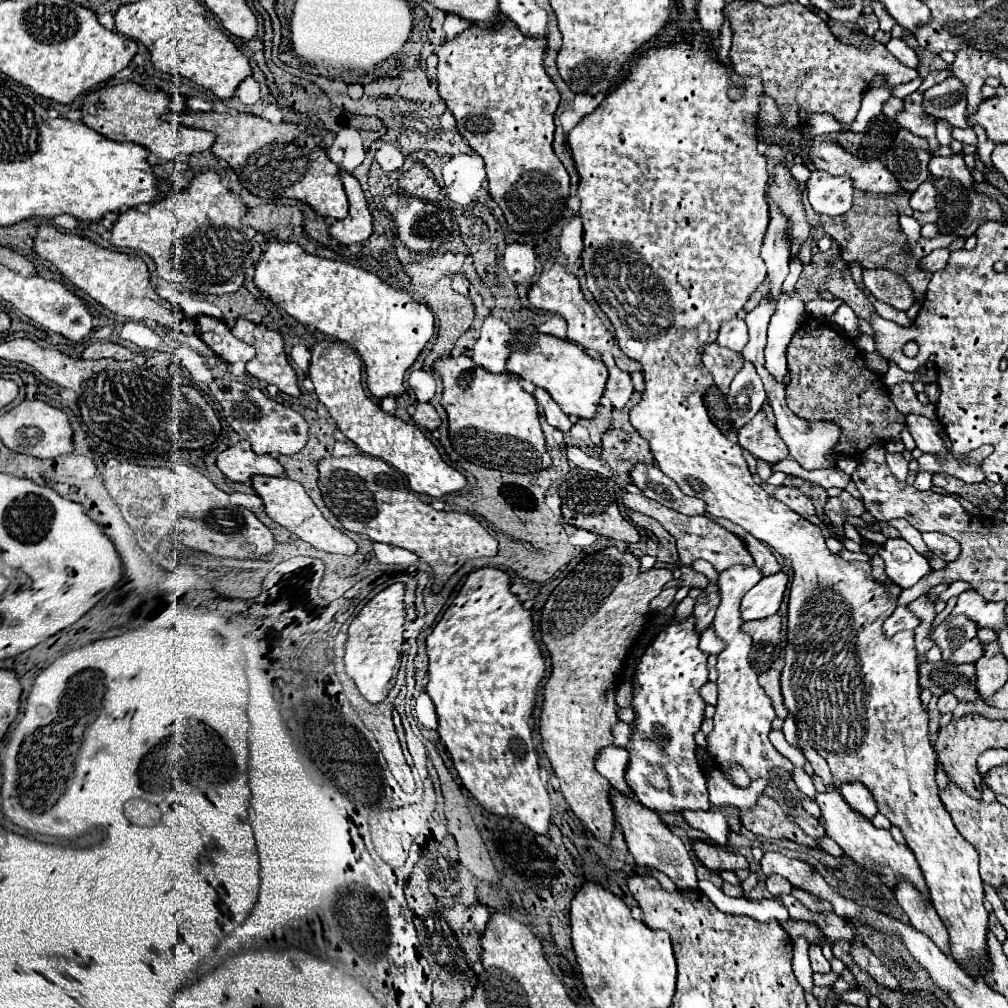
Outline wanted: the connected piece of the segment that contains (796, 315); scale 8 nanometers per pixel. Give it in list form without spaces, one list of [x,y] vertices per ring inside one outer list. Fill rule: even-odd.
[[[781,293],[775,301],[775,311],[767,329],[767,347],[765,347],[765,367],[775,377],[775,381],[783,383],[787,373],[785,351],[793,337],[793,333],[801,327],[801,321],[807,319],[807,311],[799,293]]]

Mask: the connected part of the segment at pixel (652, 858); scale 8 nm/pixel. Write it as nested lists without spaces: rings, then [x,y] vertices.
[[[611,793],[611,805],[613,805],[615,821],[621,825],[621,831],[625,835],[627,849],[635,857],[635,863],[641,871],[645,871],[645,869],[663,871],[677,885],[677,889],[695,889],[697,887],[695,867],[693,867],[693,861],[691,861],[687,849],[683,847],[681,839],[677,835],[673,835],[661,823],[661,819],[655,811],[647,809],[639,801],[633,801],[629,795],[621,795],[621,793]]]

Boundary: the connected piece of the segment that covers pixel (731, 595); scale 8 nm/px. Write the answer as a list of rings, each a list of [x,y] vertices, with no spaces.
[[[733,565],[719,573],[717,585],[719,585],[719,593],[721,593],[721,605],[717,607],[713,627],[715,627],[715,633],[719,635],[719,639],[723,639],[727,643],[727,647],[723,653],[719,653],[719,659],[717,659],[719,701],[717,701],[717,713],[713,717],[715,729],[707,737],[707,741],[709,741],[707,751],[717,761],[719,769],[725,775],[727,775],[727,769],[731,763],[741,763],[751,779],[767,777],[771,783],[777,783],[775,787],[781,795],[787,795],[787,789],[785,789],[787,781],[771,779],[769,771],[773,767],[783,767],[791,773],[793,765],[769,741],[771,721],[775,719],[773,703],[765,695],[763,687],[757,683],[757,673],[749,665],[747,655],[751,649],[751,637],[739,629],[743,623],[743,619],[739,615],[739,603],[741,603],[743,595],[761,581],[761,577],[763,577],[763,573],[755,565]]]

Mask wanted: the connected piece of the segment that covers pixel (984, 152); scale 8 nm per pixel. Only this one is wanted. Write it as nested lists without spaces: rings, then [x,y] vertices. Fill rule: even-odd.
[[[971,125],[973,127],[973,131],[975,131],[975,135],[977,135],[977,139],[979,139],[979,145],[977,145],[977,153],[979,153],[979,159],[989,167],[989,165],[993,165],[991,163],[991,151],[993,151],[993,141],[989,141],[987,139],[986,132],[981,129],[981,127],[977,127],[977,125]]]

